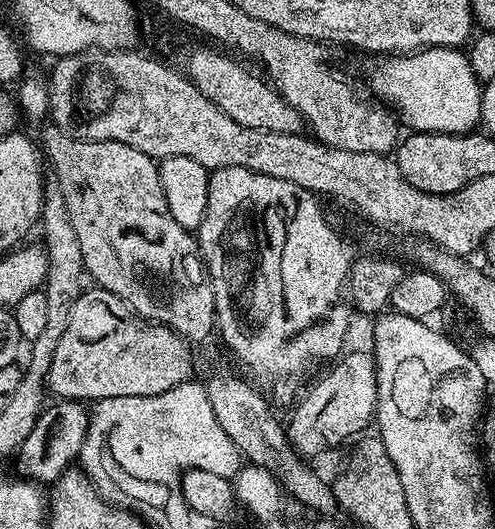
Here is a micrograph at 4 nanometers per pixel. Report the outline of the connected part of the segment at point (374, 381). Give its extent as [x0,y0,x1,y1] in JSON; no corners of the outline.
[288,350,378,457]

